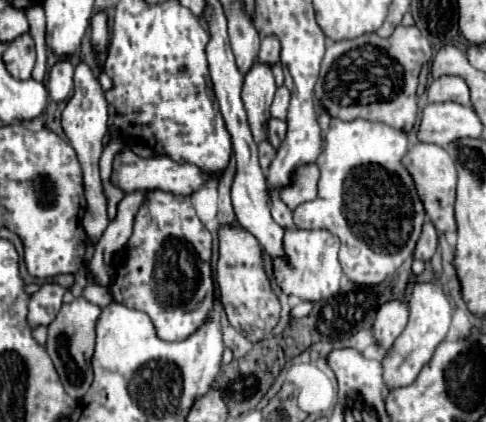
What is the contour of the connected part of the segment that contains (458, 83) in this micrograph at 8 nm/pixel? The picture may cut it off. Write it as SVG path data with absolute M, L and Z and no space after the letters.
M440 76L436 78L428 90L428 100L438 102L456 102L456 104L470 104L470 90L460 76Z

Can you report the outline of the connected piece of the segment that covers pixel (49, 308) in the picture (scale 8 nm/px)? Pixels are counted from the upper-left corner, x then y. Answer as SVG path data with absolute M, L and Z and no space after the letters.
M44 284L36 294L32 294L28 304L28 322L32 328L40 324L50 324L54 316L58 316L62 306L62 296L66 294L64 286Z

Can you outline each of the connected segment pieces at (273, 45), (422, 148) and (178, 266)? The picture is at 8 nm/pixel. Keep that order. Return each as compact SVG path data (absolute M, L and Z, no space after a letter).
M266 36L260 44L260 54L258 54L258 62L266 62L266 64L274 64L280 60L280 40L276 36Z
M416 144L404 158L404 164L408 172L412 174L416 182L418 196L424 204L424 194L426 194L426 214L434 222L438 232L456 232L456 218L454 218L454 198L456 198L456 166L450 154L436 146L436 144Z
M144 190L146 198L142 206L136 212L134 218L134 232L124 248L122 264L116 272L114 284L110 286L110 292L116 302L126 304L134 310L146 312L158 336L166 342L178 342L188 338L206 318L210 302L214 298L214 280L212 280L212 236L204 228L204 224L198 220L196 210L188 196L178 196L162 190Z

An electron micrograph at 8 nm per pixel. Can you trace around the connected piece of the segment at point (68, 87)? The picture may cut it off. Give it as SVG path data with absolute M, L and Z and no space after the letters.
M60 60L54 64L48 76L48 92L50 98L60 104L70 98L74 90L74 66L68 60Z

